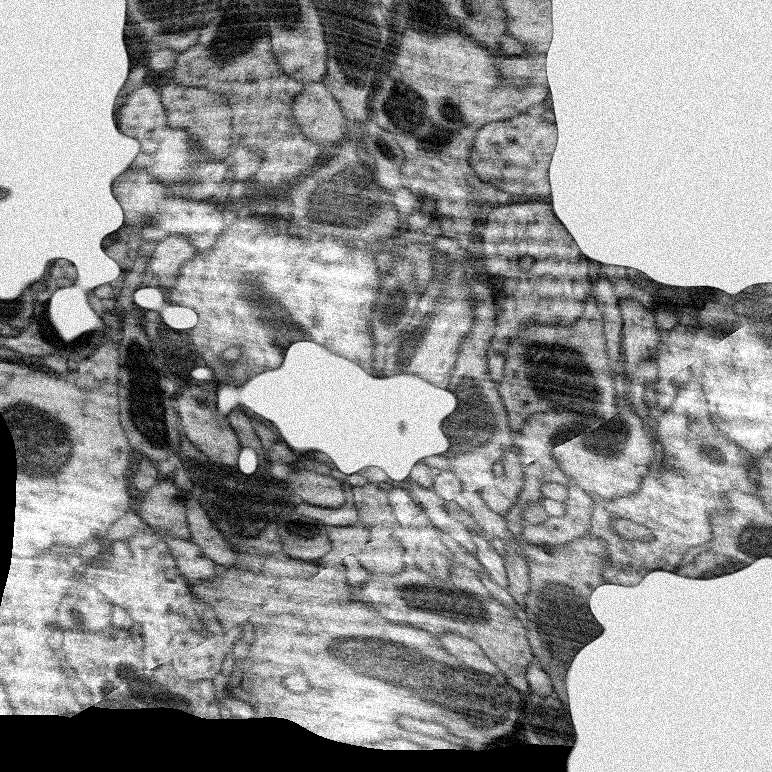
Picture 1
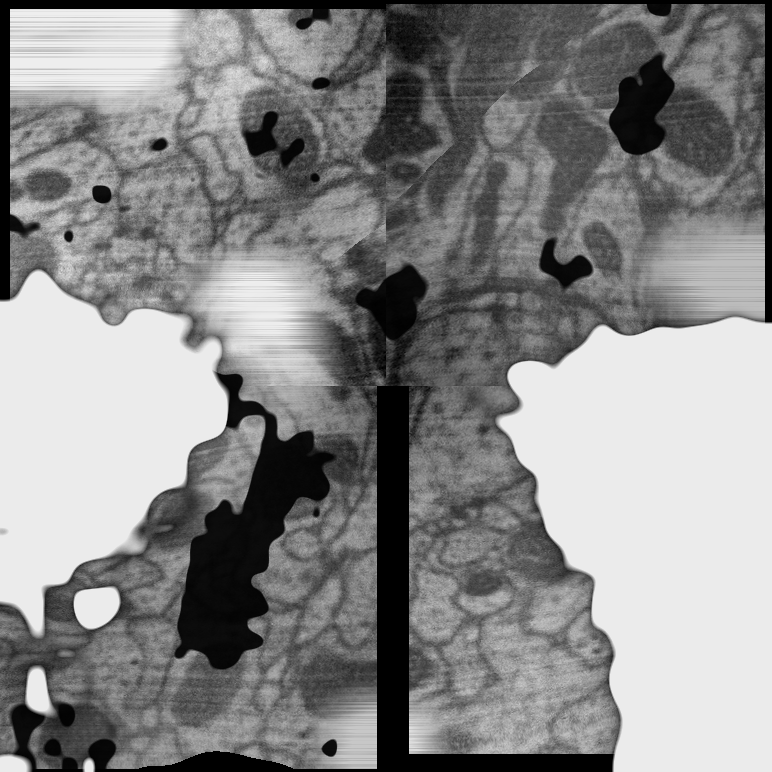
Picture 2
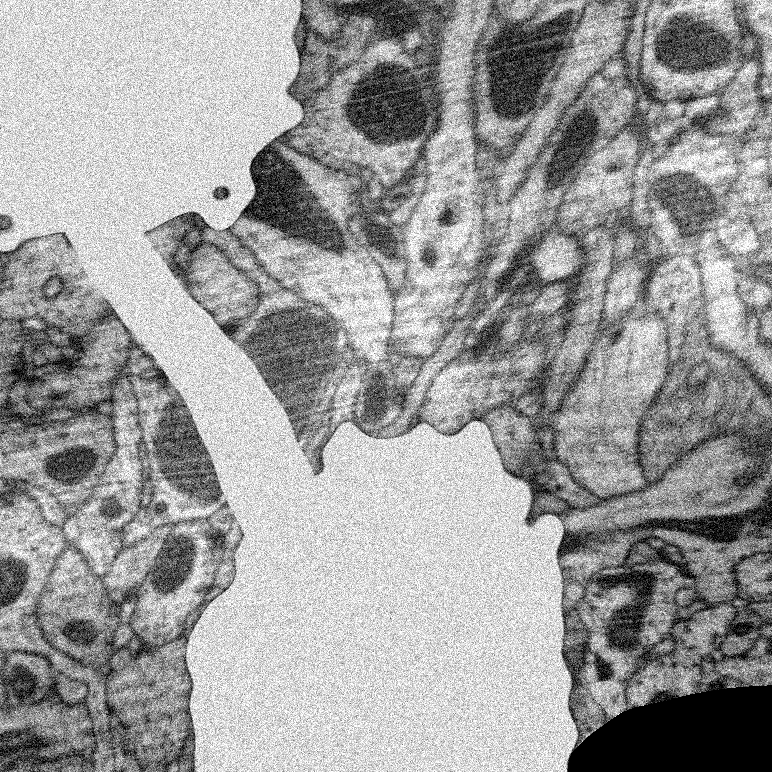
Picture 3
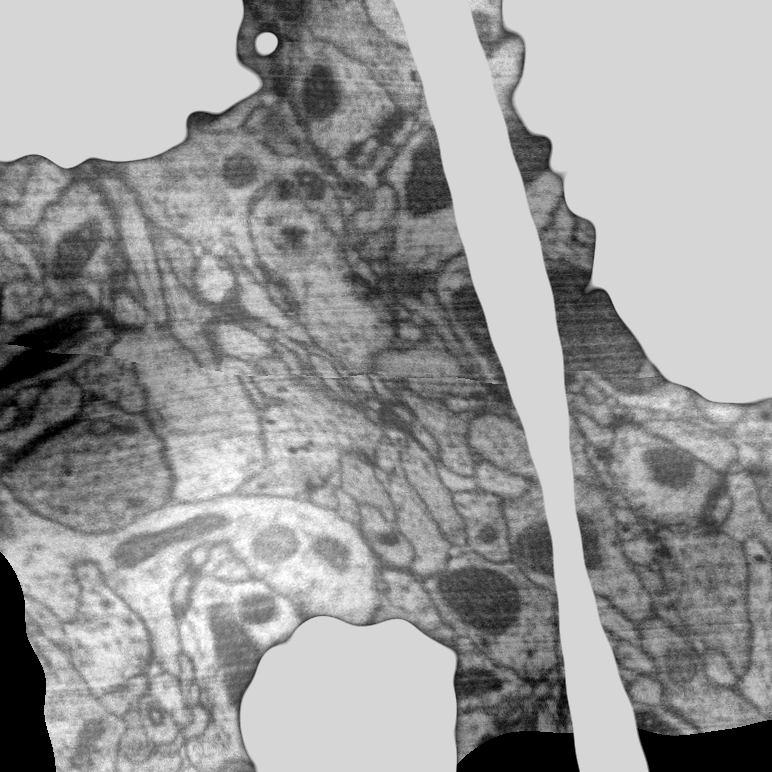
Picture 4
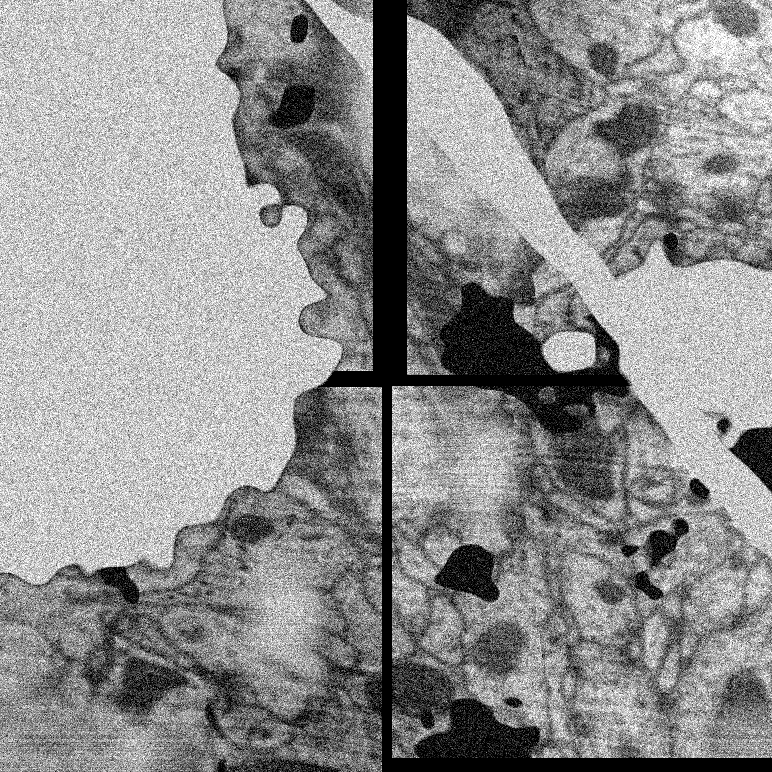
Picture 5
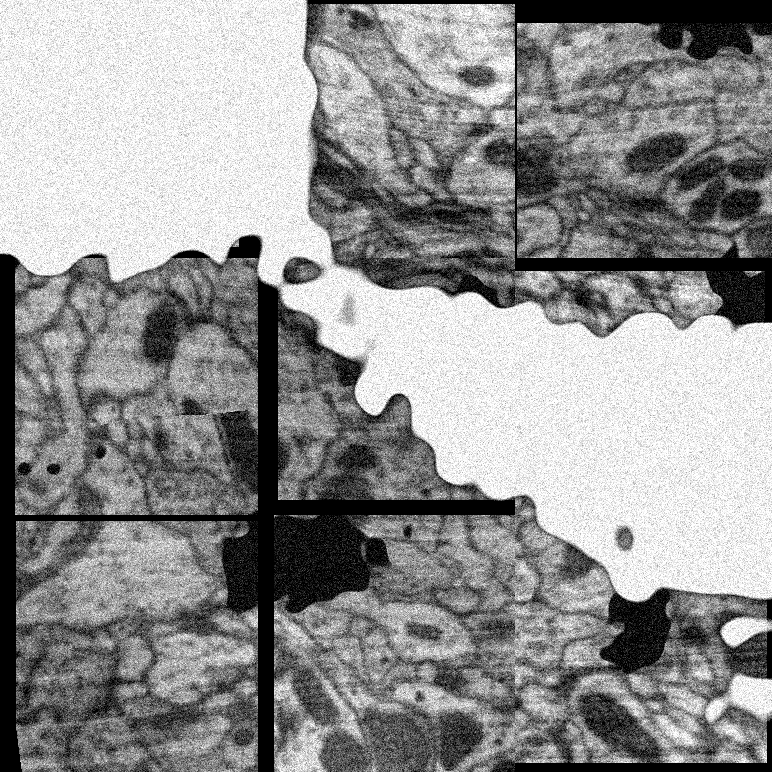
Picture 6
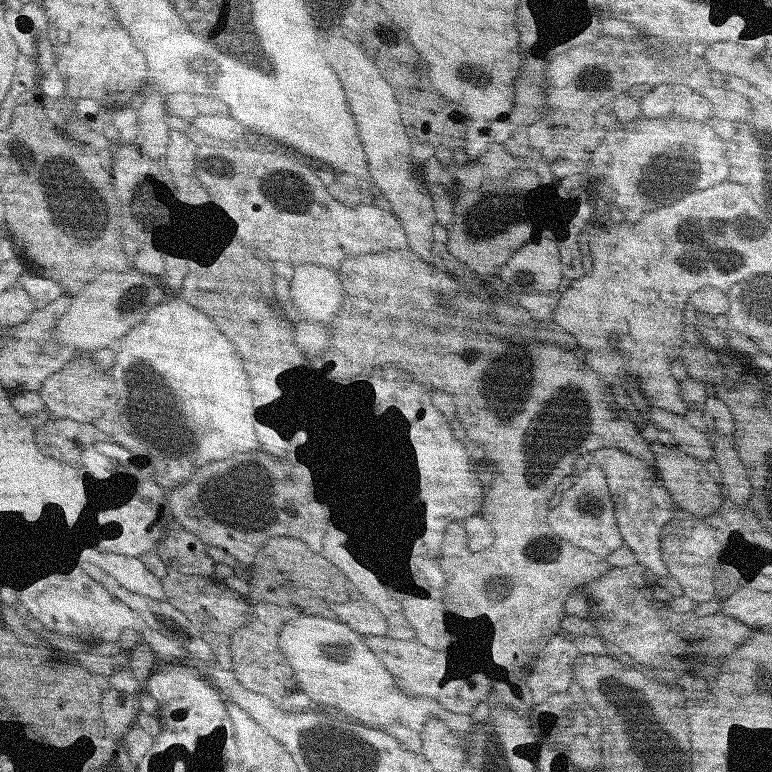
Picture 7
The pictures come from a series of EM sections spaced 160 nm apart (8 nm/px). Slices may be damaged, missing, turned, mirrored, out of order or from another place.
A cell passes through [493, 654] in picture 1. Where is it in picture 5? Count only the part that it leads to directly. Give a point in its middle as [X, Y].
[425, 702]

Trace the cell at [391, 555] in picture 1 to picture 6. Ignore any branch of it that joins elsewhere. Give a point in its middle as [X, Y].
[476, 568]

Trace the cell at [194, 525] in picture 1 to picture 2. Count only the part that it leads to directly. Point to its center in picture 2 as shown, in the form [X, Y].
[554, 601]

